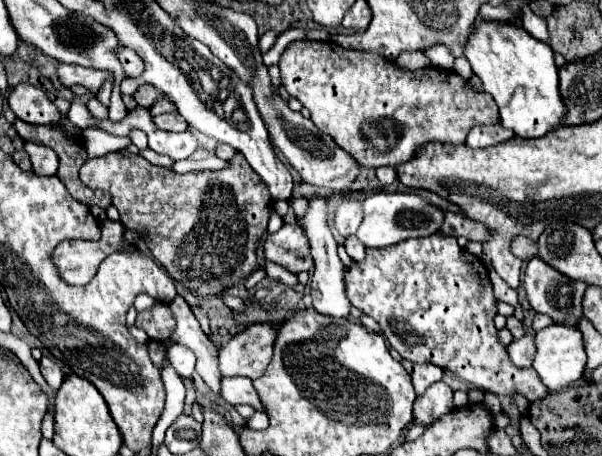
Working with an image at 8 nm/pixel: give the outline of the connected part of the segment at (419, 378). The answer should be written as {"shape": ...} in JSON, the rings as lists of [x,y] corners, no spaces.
{"shape":[[[401,360],[401,364],[409,372],[409,376],[413,378],[413,386],[415,386],[417,396],[421,396],[433,382],[439,382],[443,376],[443,368],[439,368],[435,364],[413,364],[409,360]]]}

